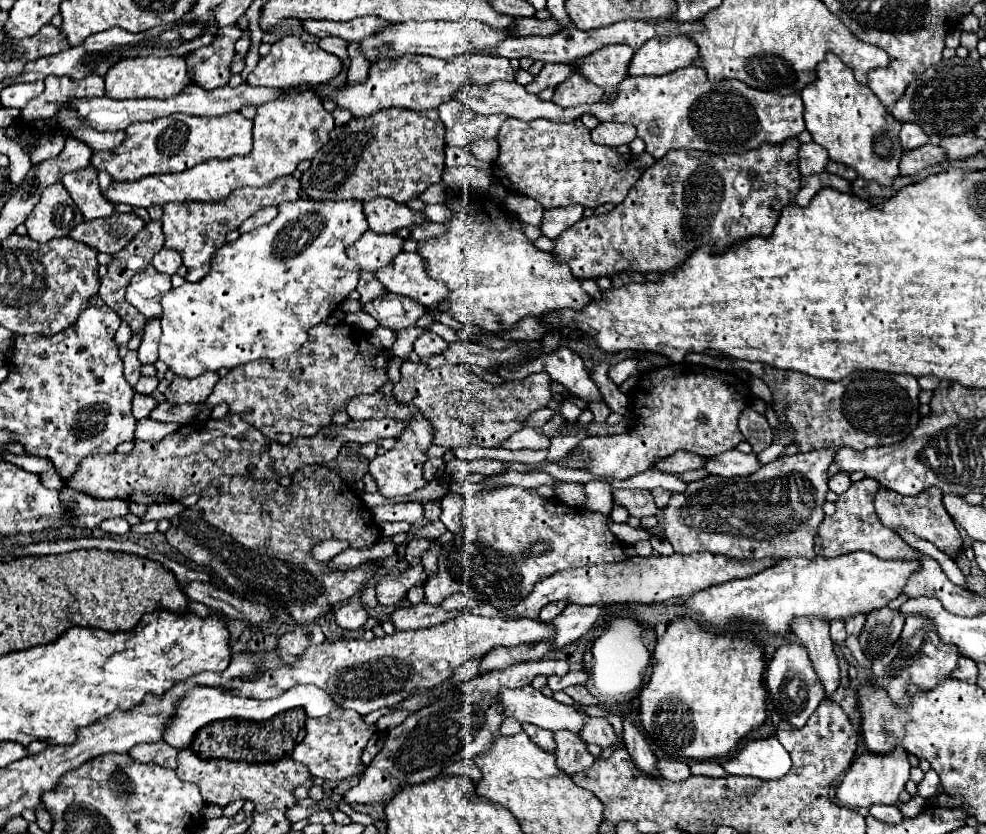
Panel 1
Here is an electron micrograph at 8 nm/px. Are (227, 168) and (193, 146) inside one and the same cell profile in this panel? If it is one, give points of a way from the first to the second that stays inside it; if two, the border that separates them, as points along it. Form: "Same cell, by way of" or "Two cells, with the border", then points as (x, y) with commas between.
Two cells, with the border (122, 182), (136, 181), (136, 179), (141, 179), (148, 175), (181, 173), (212, 159), (229, 159), (235, 156), (249, 155), (253, 149), (253, 121)

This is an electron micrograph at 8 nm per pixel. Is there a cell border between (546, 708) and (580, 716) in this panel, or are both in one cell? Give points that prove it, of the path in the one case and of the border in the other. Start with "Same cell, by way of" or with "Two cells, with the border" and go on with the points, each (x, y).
Same cell, by way of (563, 717)

